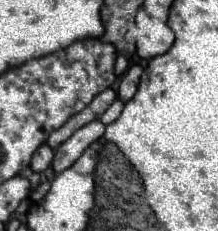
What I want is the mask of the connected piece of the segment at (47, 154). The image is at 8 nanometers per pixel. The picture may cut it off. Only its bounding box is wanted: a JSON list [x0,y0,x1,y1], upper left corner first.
[30,144,52,172]

